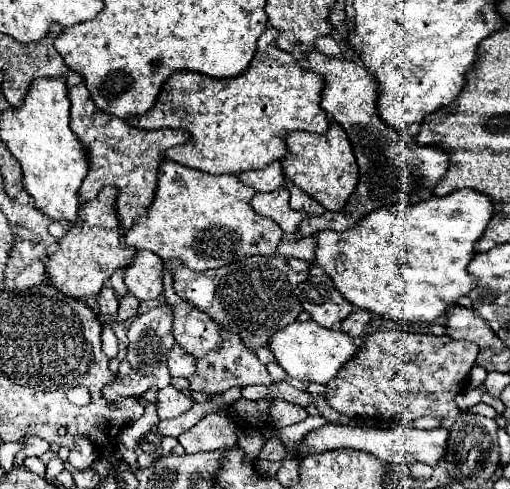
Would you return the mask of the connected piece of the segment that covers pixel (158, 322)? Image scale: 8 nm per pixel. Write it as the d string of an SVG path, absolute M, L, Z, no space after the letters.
M161 303L159 307L139 315L129 331L127 331L127 337L129 337L129 345L127 345L127 359L131 363L131 375L129 377L117 377L111 385L107 385L103 389L103 395L105 399L119 399L119 397L139 397L143 395L149 387L157 387L157 389L163 389L171 383L171 373L167 371L167 355L171 351L171 347L175 345L175 339L171 335L171 307L169 303Z

